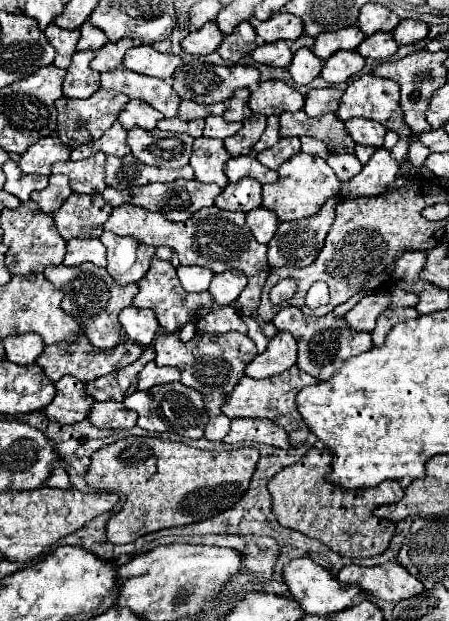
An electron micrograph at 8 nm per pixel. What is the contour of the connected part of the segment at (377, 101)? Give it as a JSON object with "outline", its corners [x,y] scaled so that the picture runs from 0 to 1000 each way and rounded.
{"outline":[[[808,119],[808,122],[795,126],[786,135],[777,135],[773,145],[764,148],[764,158],[759,158],[759,171],[755,171],[755,177],[751,177],[751,187],[755,187],[764,196],[773,196],[773,193],[786,190],[786,187],[808,187],[808,190],[822,190],[822,193],[840,193],[840,196],[849,196],[862,209],[875,209],[875,213],[884,213],[889,219],[898,219],[898,235],[871,238],[871,248],[875,248],[875,254],[884,254],[884,264],[889,264],[889,267],[902,267],[915,209],[911,209],[911,203],[906,203],[902,193],[898,193],[898,177],[893,177],[893,167],[889,167],[889,138],[884,138],[884,132],[857,129],[857,126],[840,126],[840,122],[831,122],[831,119]]]}

